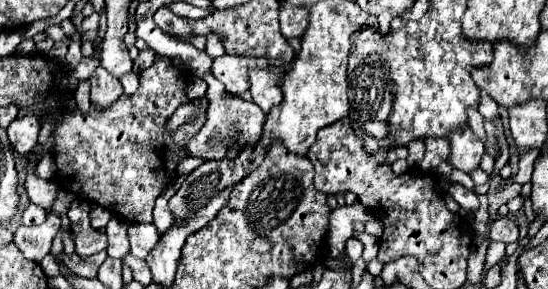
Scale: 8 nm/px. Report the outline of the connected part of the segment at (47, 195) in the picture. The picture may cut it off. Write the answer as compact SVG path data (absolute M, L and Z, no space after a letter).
M34 164L28 166L28 176L26 176L26 192L30 196L30 200L38 206L42 206L46 212L52 212L52 204L58 196L58 186L54 180L42 180L36 178L34 174Z

